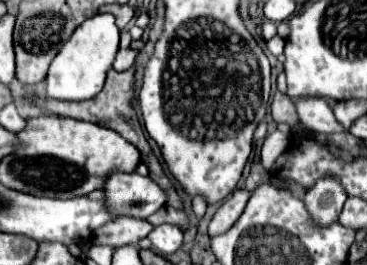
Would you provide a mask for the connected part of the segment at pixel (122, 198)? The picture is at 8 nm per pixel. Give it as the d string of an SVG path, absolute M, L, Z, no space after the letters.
M114 173L104 181L102 191L104 207L114 219L148 219L166 203L164 191L150 177L138 173Z

